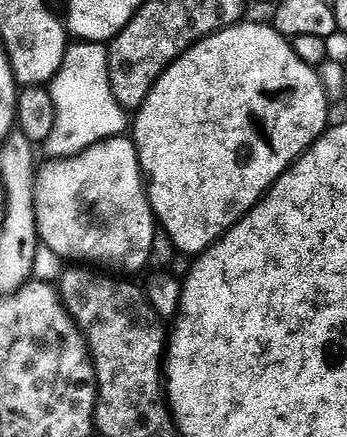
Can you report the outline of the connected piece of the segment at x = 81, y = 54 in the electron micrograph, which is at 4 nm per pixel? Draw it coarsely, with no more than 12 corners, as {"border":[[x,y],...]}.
{"border":[[99,42],[68,47],[49,85],[48,157],[128,131]]}

